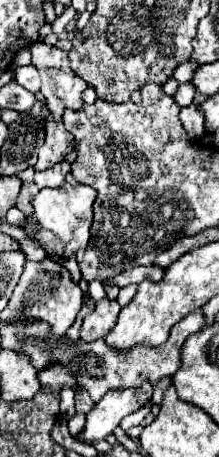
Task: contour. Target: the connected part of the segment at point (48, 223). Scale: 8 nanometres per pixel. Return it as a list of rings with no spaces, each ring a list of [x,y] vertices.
[[[63,183],[61,187],[55,189],[41,189],[31,205],[33,205],[33,213],[25,217],[25,233],[29,239],[37,237],[37,227],[51,231],[65,247],[65,257],[75,255],[77,251],[85,251],[89,247],[89,229],[91,229],[91,221],[93,221],[93,201],[95,201],[97,193],[93,187],[89,185],[77,185],[71,187],[69,183]]]

